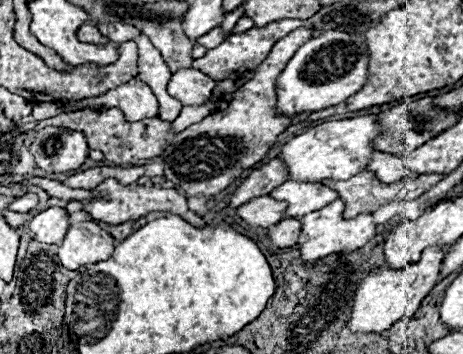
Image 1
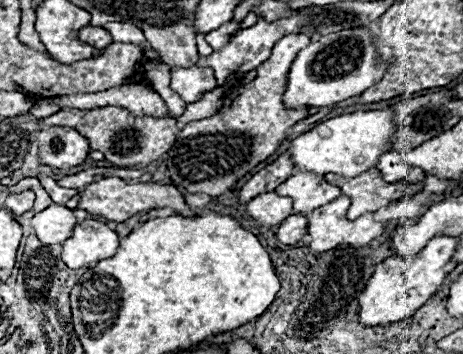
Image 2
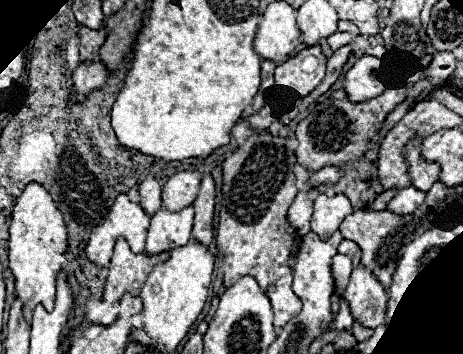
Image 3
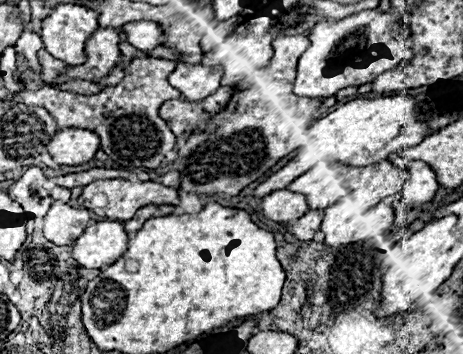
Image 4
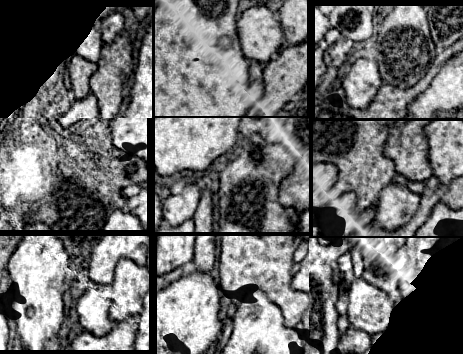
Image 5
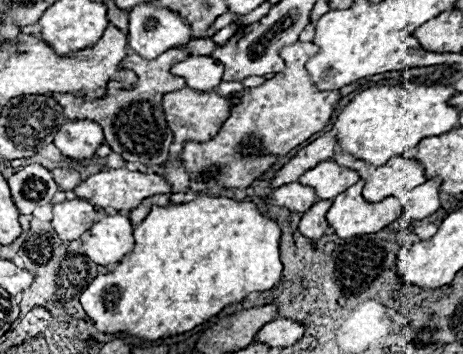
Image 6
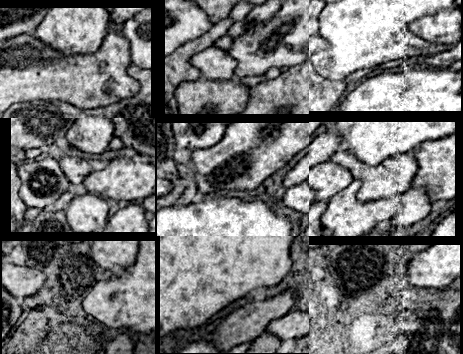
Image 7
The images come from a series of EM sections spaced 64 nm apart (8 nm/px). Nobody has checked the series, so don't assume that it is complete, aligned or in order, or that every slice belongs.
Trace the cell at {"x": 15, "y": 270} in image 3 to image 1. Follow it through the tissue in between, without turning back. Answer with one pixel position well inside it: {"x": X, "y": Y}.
{"x": 387, "y": 296}

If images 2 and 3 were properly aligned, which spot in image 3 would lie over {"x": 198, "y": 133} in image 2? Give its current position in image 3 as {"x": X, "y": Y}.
{"x": 287, "y": 182}

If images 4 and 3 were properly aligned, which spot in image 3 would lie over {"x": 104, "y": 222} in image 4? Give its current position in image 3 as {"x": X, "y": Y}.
{"x": 289, "y": 54}

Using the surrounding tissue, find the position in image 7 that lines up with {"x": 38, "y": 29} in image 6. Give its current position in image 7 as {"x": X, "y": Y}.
{"x": 34, "y": 36}

